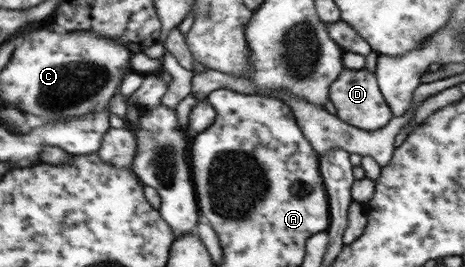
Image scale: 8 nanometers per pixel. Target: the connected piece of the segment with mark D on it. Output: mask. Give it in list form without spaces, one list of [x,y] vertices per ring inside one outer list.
[[[364,68],[360,71],[343,69],[339,79],[331,85],[331,102],[337,109],[336,115],[348,124],[365,130],[376,130],[391,123],[395,113],[379,89],[376,74]]]

